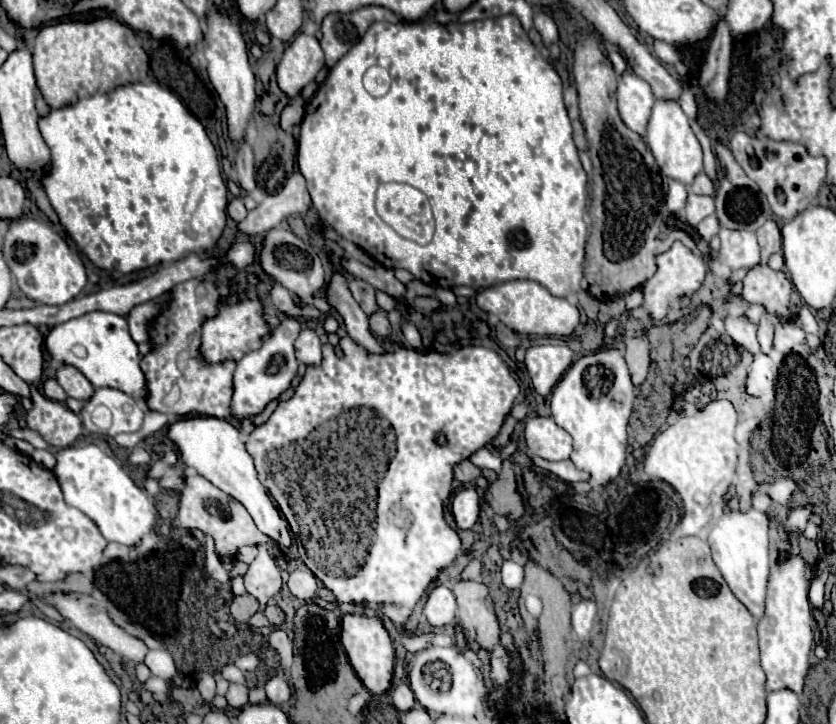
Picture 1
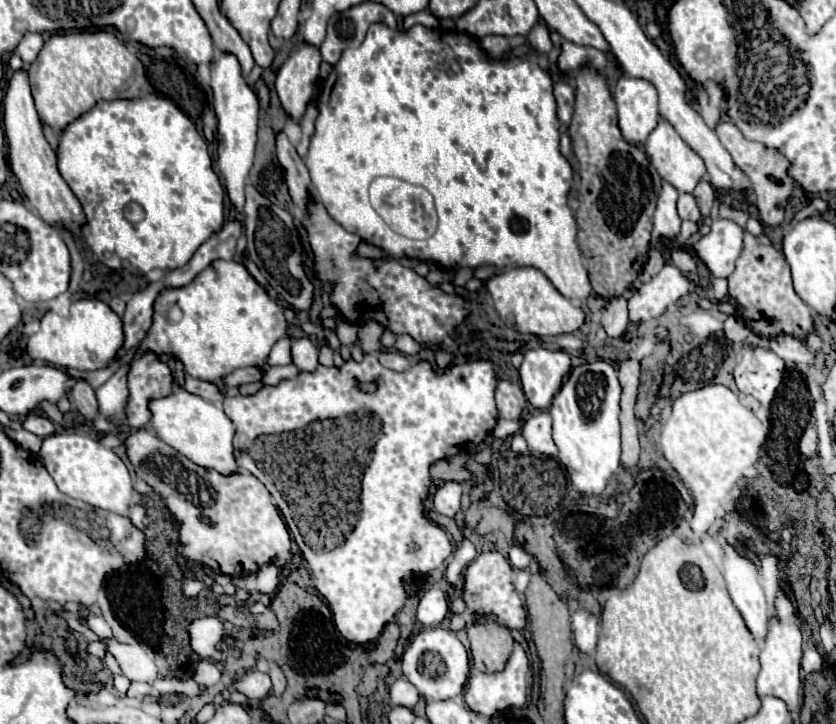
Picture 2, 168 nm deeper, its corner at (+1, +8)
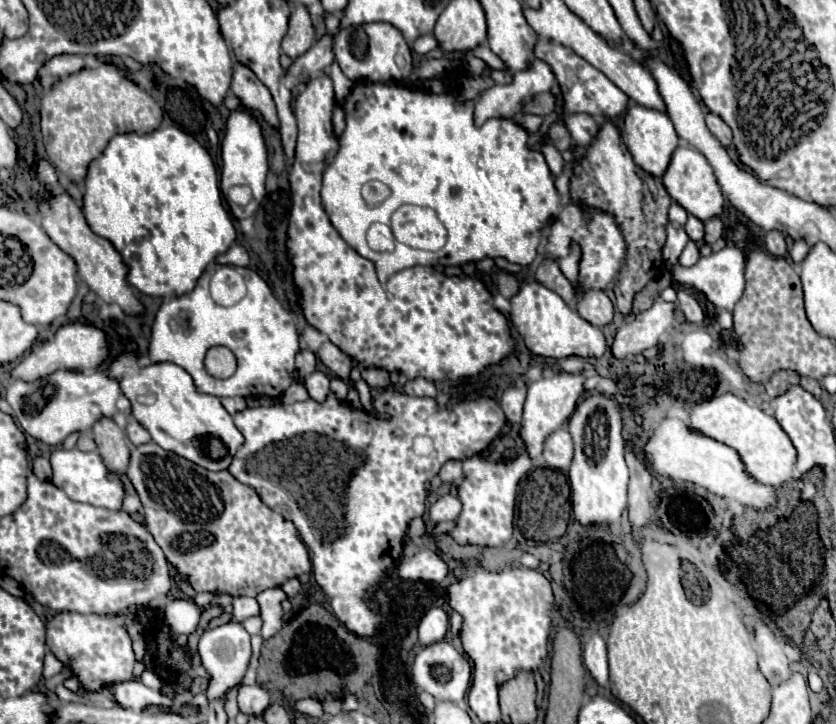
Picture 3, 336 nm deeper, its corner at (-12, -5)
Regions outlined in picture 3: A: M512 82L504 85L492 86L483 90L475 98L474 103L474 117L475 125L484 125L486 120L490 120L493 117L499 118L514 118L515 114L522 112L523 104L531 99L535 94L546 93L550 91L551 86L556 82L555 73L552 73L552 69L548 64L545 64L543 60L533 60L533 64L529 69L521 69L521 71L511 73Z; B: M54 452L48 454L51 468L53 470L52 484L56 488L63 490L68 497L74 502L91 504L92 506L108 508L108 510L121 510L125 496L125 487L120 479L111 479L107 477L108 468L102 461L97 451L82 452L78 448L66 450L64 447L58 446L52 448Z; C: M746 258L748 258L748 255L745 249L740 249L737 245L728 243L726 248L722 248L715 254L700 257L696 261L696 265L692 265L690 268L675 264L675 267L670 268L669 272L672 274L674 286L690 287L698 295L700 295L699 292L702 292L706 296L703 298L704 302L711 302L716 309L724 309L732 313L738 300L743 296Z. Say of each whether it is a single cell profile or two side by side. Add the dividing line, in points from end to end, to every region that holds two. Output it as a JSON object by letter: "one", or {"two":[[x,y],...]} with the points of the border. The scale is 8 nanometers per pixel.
{"A":"one","B":"one","C":"one"}

